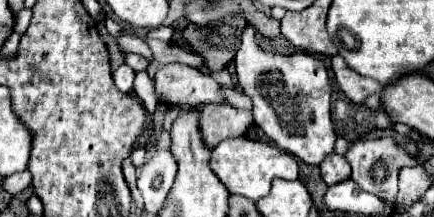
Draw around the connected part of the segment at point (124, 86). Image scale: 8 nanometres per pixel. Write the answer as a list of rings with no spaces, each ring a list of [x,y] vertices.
[[[123,63],[123,65],[113,73],[113,79],[115,79],[115,85],[119,87],[119,91],[131,93],[131,89],[133,89],[133,79],[135,79],[135,71],[133,71],[127,63]]]

